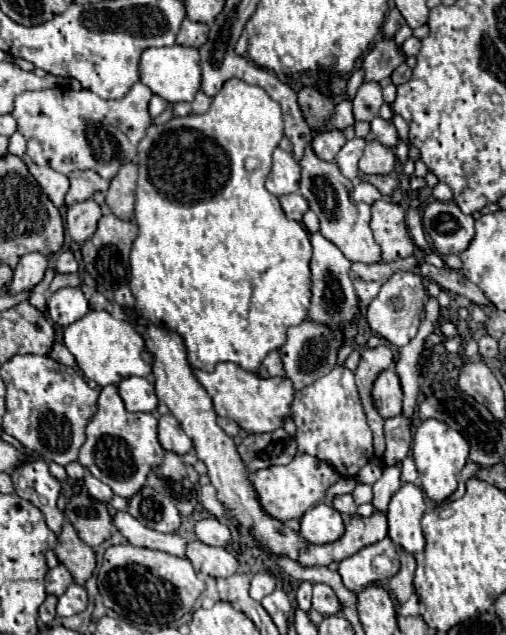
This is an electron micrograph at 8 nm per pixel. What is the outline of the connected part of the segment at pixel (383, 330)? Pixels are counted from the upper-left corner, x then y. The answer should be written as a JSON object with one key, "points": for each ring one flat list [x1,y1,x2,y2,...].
{"points":[[394,272,394,276,390,276,390,280,382,286,376,300,372,300,372,304,368,306,366,320,372,328,372,332,378,336,384,336,394,346,408,344,416,336,416,330,420,326,426,296,428,294,426,294,422,276,418,276,414,272]]}

